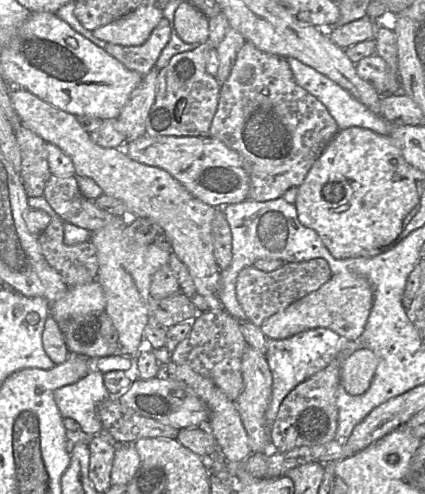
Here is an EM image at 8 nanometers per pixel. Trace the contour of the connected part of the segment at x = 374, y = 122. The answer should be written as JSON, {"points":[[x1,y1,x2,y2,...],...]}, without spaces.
{"points":[[290,57,286,58,286,60,291,68,296,83,316,97,326,107,329,114,337,123,339,130,349,127,361,127,382,135,390,134,391,125,387,121,379,114,369,110,363,103,339,84,295,58]]}

